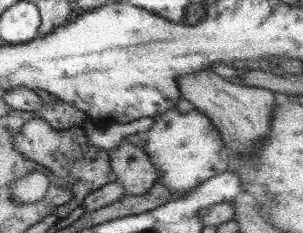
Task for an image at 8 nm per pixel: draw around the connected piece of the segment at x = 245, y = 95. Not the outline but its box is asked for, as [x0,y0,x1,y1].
[175,70,275,155]

